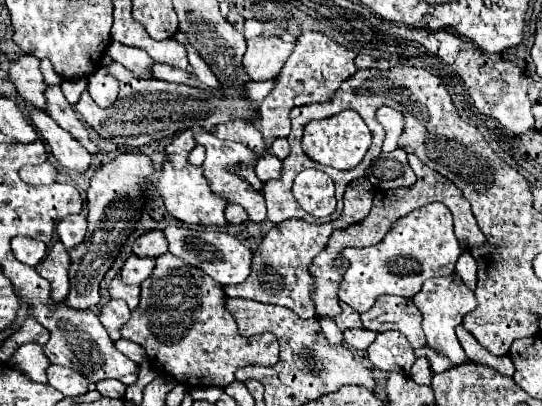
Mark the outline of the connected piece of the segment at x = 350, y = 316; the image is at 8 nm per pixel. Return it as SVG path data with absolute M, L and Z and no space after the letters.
M341 304L343 312L335 318L335 324L339 326L339 330L347 330L347 328L363 328L361 324L361 318L359 318L359 312L355 312L351 306L347 304Z

